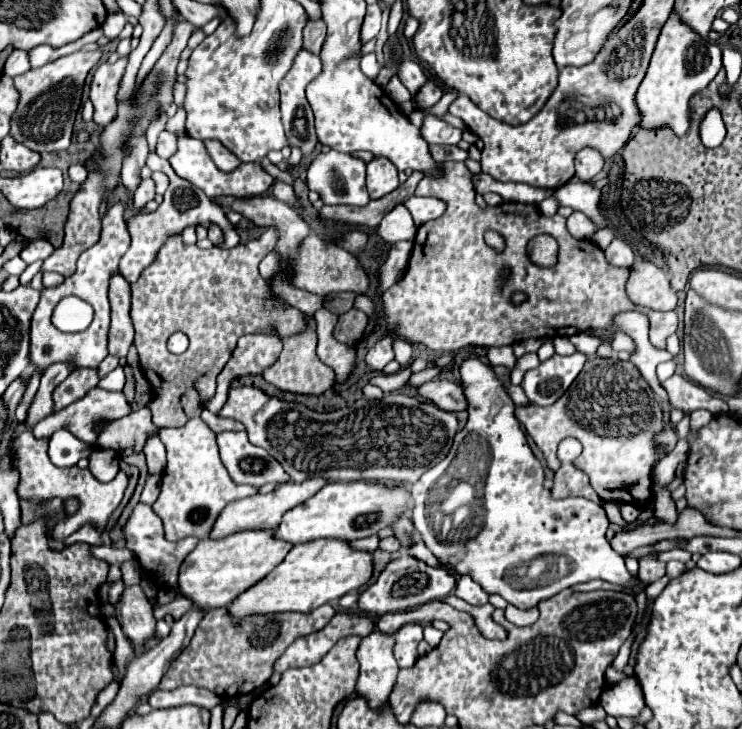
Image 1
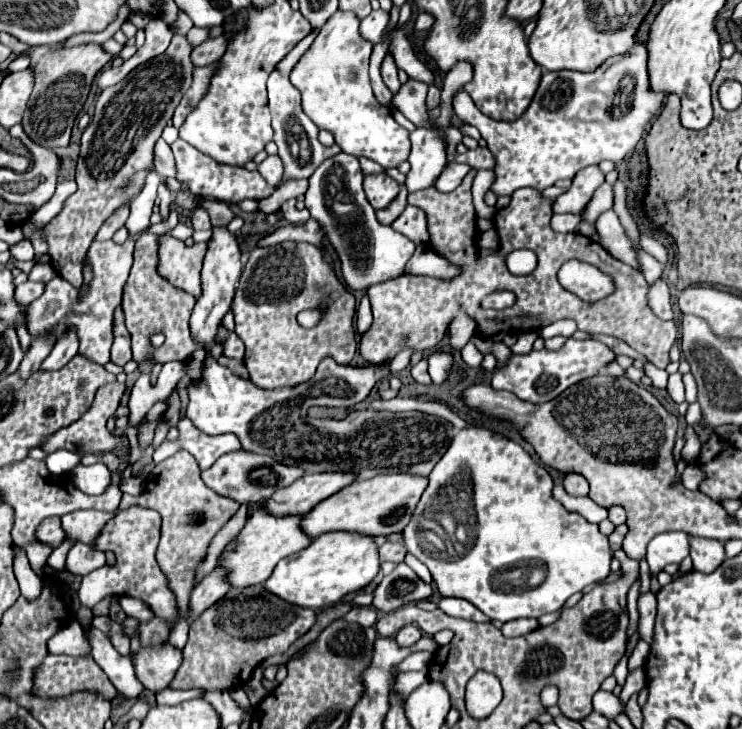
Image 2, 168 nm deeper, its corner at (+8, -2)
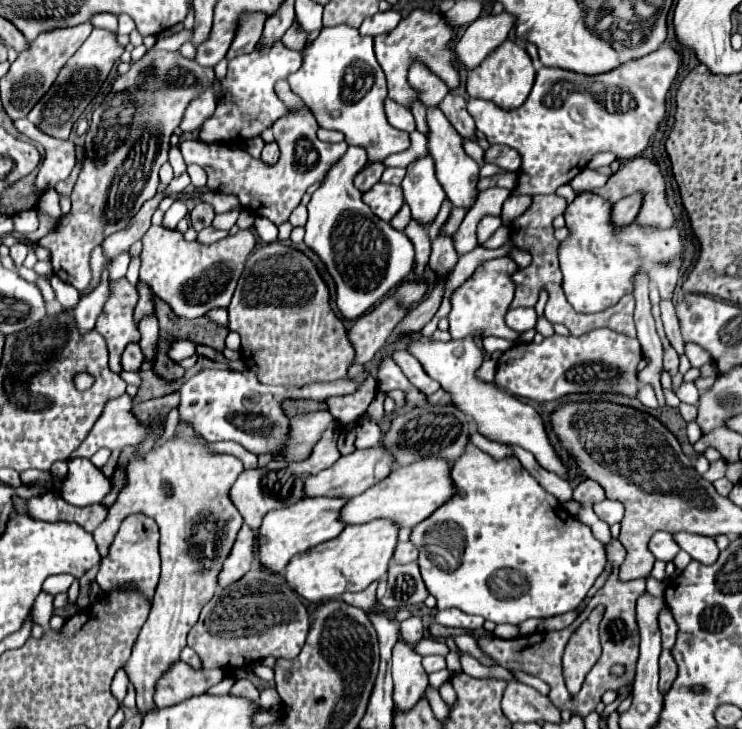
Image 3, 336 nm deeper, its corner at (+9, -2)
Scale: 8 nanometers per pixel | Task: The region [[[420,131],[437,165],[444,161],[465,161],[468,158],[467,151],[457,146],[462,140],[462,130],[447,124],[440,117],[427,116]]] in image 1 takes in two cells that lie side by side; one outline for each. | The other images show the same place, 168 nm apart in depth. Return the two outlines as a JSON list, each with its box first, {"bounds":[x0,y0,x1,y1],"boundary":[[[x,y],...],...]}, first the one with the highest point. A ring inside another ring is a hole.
[{"bounds":[420,115,463,145],"boundary":[[[432,115],[425,118],[420,131],[428,145],[457,145],[462,140],[461,136],[463,135],[459,128],[454,128],[440,117]]]},{"bounds":[428,145,468,165],"boundary":[[[428,145],[429,153],[436,160],[437,165],[444,161],[465,161],[468,153],[457,145]]]}]

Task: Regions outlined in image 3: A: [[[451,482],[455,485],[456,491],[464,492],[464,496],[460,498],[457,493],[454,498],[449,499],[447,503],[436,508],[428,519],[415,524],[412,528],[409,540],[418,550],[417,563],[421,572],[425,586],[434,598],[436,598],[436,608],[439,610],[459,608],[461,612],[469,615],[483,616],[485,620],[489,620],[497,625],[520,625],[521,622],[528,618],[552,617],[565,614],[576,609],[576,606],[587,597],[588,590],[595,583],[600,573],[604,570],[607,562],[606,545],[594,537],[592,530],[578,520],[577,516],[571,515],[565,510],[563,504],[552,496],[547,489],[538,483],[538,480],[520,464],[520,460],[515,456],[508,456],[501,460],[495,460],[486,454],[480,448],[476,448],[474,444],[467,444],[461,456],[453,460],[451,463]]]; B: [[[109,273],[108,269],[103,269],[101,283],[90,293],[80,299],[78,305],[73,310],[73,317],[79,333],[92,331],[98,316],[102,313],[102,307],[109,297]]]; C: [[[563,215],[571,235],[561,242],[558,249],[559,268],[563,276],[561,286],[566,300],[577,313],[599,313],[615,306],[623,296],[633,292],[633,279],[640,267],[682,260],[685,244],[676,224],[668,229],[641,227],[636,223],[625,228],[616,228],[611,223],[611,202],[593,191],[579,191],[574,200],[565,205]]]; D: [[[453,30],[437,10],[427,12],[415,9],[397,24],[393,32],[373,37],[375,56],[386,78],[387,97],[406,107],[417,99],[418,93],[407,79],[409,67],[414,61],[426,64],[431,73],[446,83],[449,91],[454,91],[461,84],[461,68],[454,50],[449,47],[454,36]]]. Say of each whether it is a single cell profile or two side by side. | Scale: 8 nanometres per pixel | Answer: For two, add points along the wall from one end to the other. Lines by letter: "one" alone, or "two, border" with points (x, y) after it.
A: one
B: one
C: one
D: one

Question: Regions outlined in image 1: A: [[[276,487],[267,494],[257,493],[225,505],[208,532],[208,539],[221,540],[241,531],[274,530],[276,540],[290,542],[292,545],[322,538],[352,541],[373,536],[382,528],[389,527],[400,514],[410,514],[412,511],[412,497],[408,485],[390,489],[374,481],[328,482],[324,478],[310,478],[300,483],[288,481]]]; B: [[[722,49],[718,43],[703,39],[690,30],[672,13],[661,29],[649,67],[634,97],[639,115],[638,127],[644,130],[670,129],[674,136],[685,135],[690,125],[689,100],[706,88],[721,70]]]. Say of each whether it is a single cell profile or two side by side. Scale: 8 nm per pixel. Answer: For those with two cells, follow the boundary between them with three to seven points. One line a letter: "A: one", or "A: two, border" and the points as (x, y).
A: two, border (328, 483), (307, 499), (290, 507), (280, 517), (280, 521), (274, 529)
B: one

